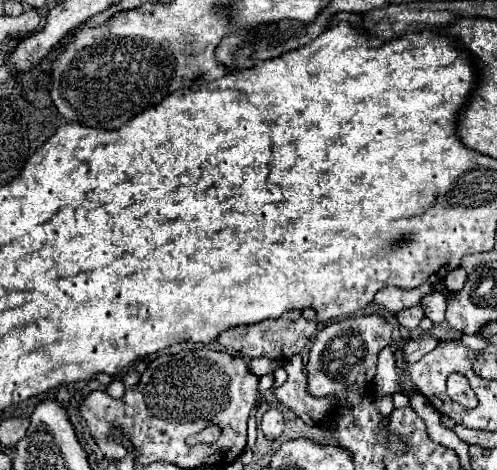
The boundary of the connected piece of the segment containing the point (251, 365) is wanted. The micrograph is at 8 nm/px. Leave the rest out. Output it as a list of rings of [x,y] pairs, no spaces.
[[[254,358],[248,362],[248,370],[256,376],[264,376],[264,374],[272,374],[278,366],[282,366],[280,360],[270,360],[270,358]]]

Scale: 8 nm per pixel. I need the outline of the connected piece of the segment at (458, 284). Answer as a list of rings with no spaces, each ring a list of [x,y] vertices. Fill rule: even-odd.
[[[456,268],[452,272],[448,272],[448,276],[444,278],[444,284],[446,288],[462,288],[464,282],[466,282],[466,270],[464,268]]]

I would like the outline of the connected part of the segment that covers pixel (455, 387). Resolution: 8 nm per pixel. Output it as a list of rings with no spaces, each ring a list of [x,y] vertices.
[[[450,374],[448,376],[448,394],[452,400],[456,400],[467,409],[473,409],[478,405],[478,398],[472,392],[468,380],[464,380],[462,374]]]

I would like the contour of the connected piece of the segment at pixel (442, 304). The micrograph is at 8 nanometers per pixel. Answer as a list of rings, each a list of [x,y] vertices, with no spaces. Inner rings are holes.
[[[440,292],[426,294],[426,296],[422,298],[422,304],[424,304],[426,316],[428,316],[434,324],[440,324],[440,322],[446,320],[446,298],[444,298],[444,294],[440,294]]]

